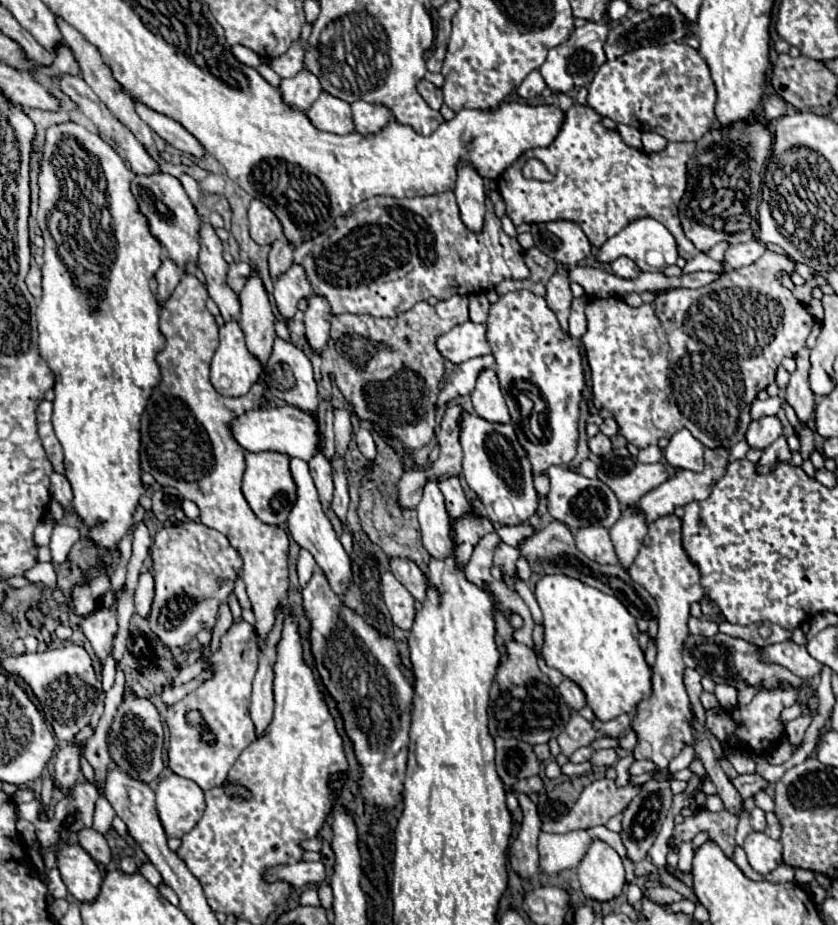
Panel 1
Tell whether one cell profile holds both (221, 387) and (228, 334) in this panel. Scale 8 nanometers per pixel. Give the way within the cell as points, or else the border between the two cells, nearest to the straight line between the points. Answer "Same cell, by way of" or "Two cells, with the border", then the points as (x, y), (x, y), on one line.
Same cell, by way of (215, 382)

